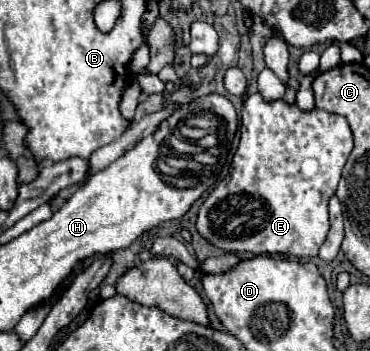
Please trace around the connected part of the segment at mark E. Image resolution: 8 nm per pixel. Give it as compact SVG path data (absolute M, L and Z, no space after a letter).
M260 93L250 95L242 107L240 145L232 159L230 179L222 187L216 187L202 203L196 229L224 251L314 259L328 235L328 199L336 193L338 177L350 151L352 131L344 117L320 109L304 113L282 99L268 103Z

